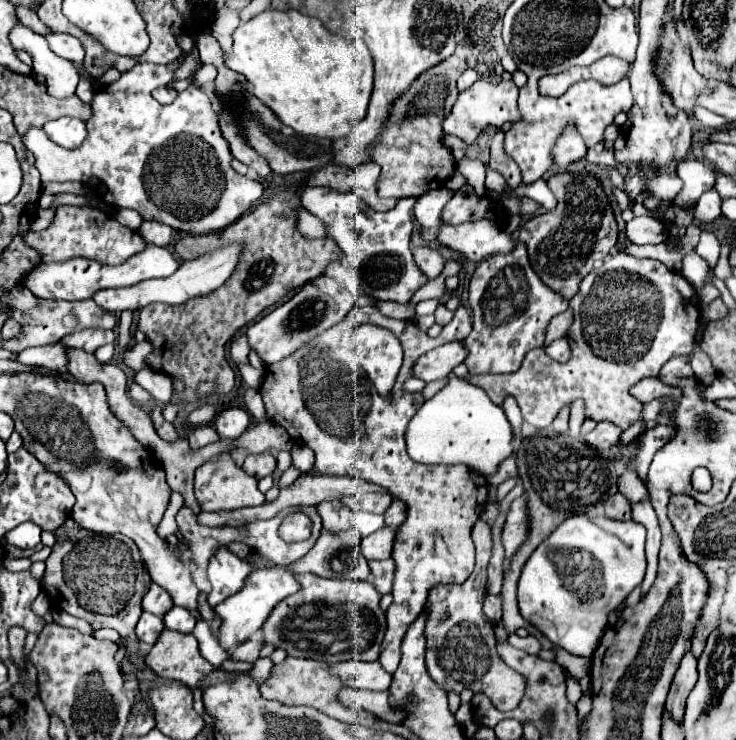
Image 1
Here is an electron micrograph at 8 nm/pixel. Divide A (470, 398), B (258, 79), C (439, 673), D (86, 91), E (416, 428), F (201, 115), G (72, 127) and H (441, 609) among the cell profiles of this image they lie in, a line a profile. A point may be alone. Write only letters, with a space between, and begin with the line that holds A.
A E
B
C H
D
F
G

